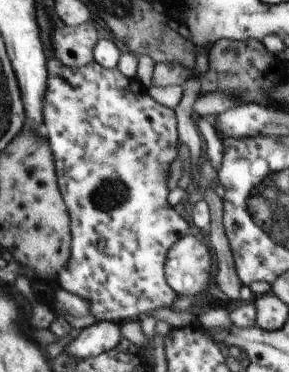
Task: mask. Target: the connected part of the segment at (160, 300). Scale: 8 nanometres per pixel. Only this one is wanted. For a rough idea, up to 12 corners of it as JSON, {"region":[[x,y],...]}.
{"region":[[50,54],[62,290],[96,322],[172,308],[174,110]]}

